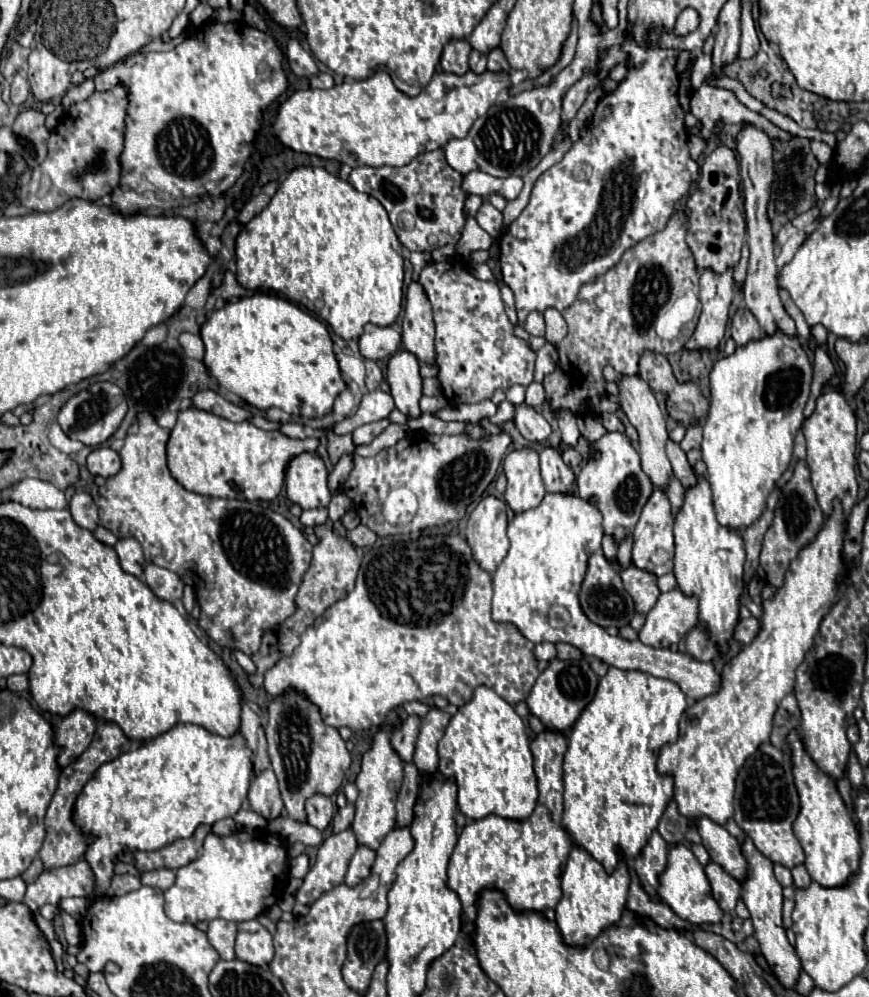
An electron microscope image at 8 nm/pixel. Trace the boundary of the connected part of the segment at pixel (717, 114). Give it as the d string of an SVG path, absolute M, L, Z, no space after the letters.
M702 85L696 89L690 97L690 113L702 121L702 133L700 137L708 137L712 131L712 125L716 121L724 123L754 123L756 127L764 129L770 137L780 137L780 139L790 139L790 135L782 129L778 129L774 123L770 123L766 117L760 113L752 113L748 107L744 107L732 91L726 89L716 89L710 85Z

